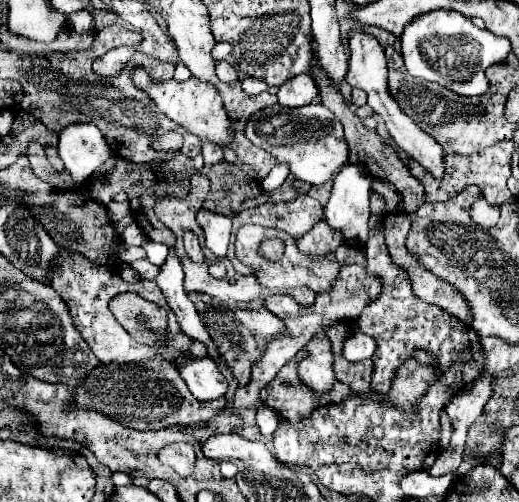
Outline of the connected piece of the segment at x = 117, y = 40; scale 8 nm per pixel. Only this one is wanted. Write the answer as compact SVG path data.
M107 26L95 34L95 40L91 46L95 46L95 52L101 56L115 46L125 46L125 44L131 46L131 44L139 44L141 40L143 36L137 30L129 30L125 26Z

